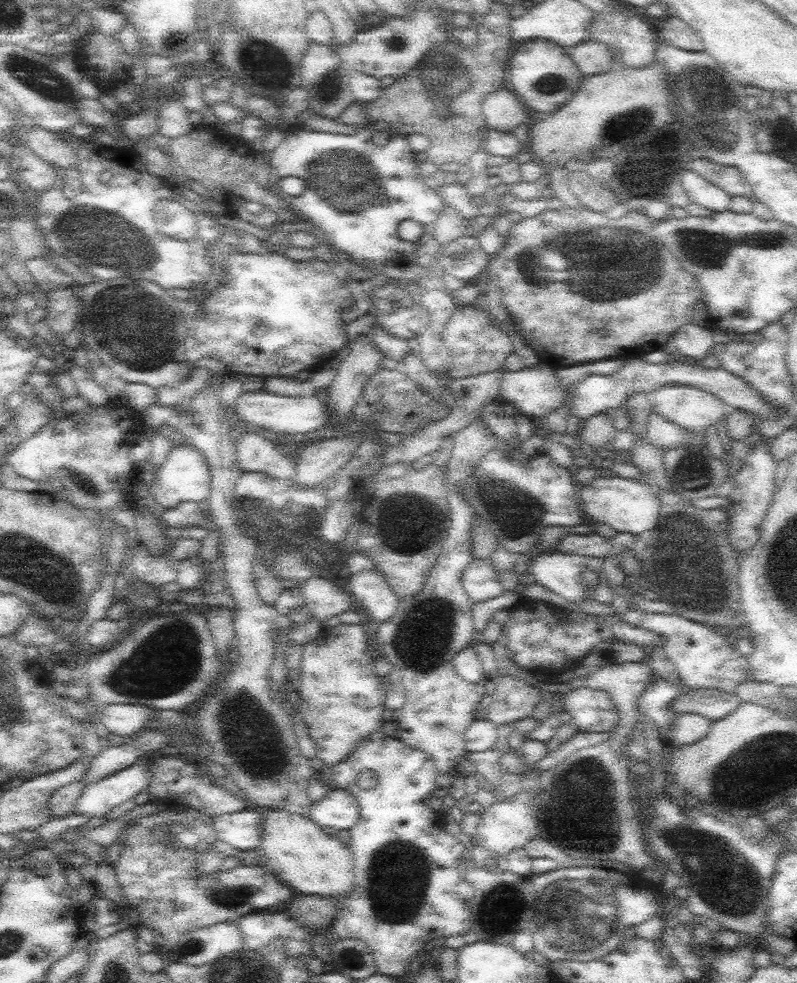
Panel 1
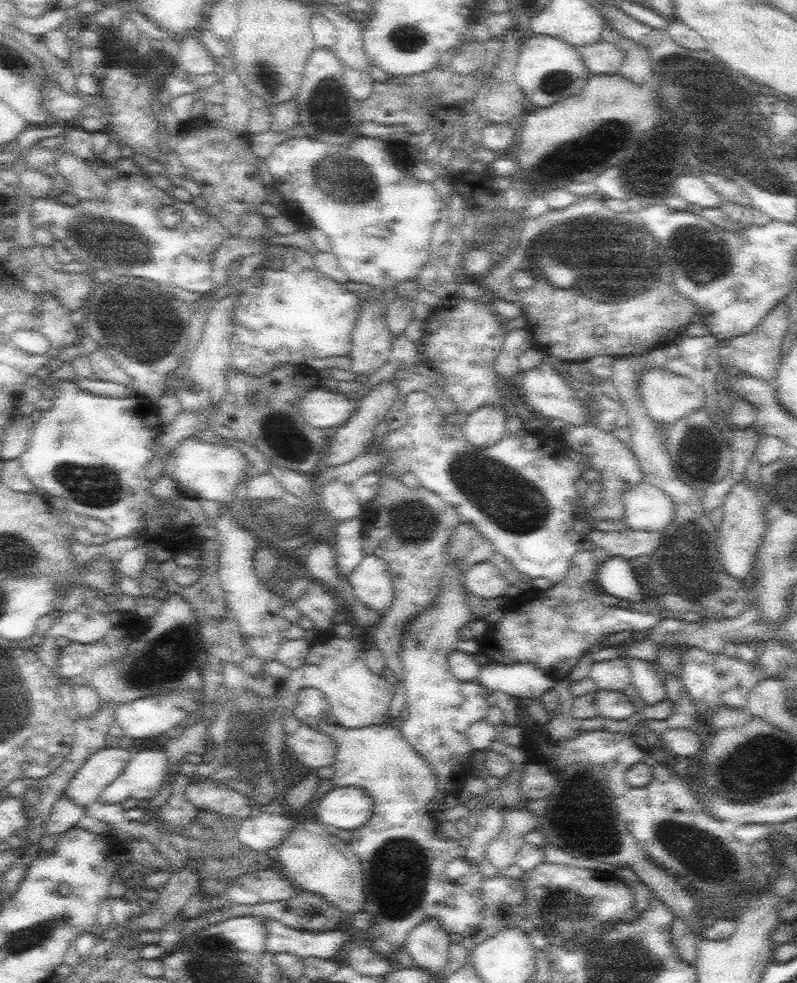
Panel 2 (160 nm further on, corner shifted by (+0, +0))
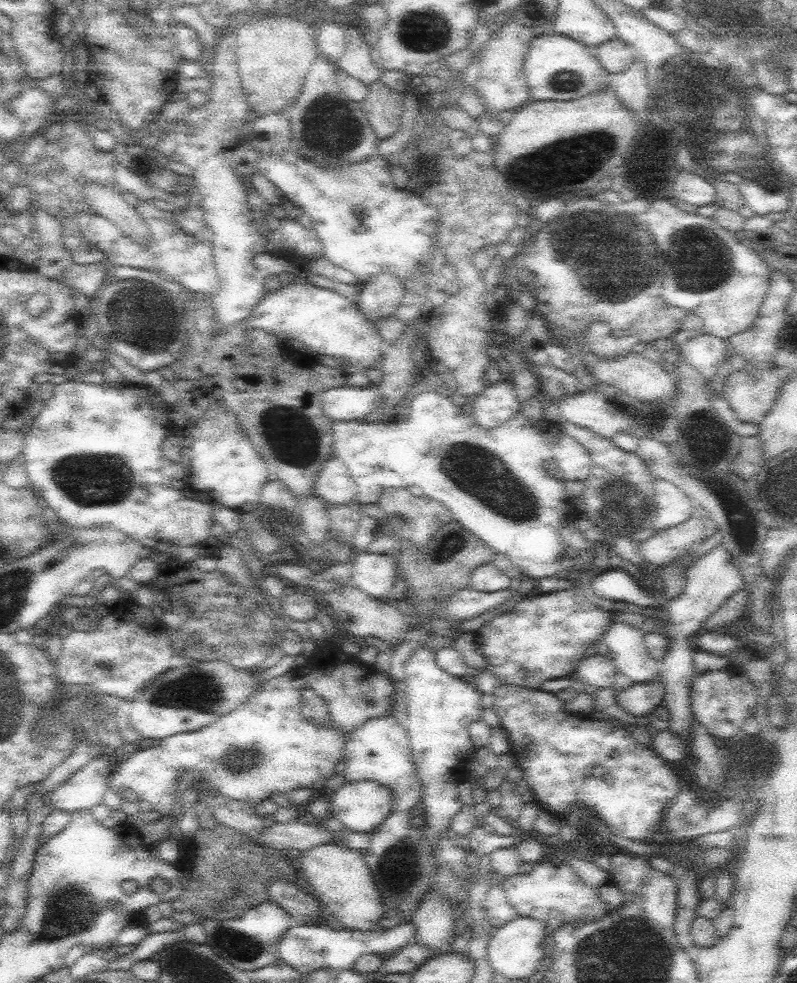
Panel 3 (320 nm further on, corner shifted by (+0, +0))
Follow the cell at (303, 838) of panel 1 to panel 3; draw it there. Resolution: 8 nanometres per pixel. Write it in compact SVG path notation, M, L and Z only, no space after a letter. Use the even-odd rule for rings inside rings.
M338 842L320 844L316 848L302 850L302 855L297 857L295 864L307 876L308 884L322 906L324 918L339 922L342 928L348 930L372 932L377 928L385 908L362 850L352 849Z

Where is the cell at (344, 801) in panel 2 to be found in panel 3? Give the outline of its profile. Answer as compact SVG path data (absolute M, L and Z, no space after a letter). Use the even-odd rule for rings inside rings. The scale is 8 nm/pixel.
M376 780L347 783L335 792L329 793L331 816L340 821L346 830L370 833L387 820L394 809L394 792Z

